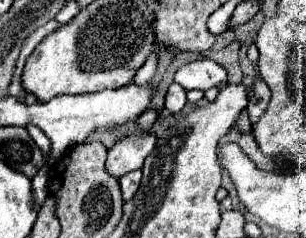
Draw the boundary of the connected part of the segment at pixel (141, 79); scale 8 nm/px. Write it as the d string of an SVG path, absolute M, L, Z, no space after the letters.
M158 49L146 59L144 67L138 69L138 73L134 75L132 83L134 83L134 85L146 85L146 83L154 77L154 73L156 73L156 63L158 63Z

